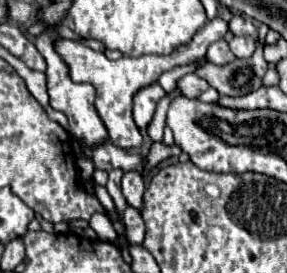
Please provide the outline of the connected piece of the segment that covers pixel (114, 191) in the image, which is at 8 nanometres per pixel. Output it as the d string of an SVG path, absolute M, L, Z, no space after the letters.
M112 169L112 171L108 173L108 185L106 185L106 189L108 189L110 197L114 199L116 209L118 209L118 213L120 213L120 217L122 217L122 213L124 213L124 209L126 209L126 201L124 201L122 193L120 193L120 181L118 181L118 177L122 177L122 171L120 171L120 169Z

